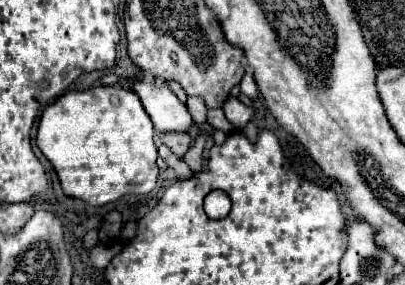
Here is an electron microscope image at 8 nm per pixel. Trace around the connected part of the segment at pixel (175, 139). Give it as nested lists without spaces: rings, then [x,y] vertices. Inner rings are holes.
[[[169,131],[169,133],[161,133],[159,135],[161,143],[167,145],[177,157],[183,157],[185,151],[189,149],[191,145],[191,137],[187,133],[175,133],[175,131]]]

